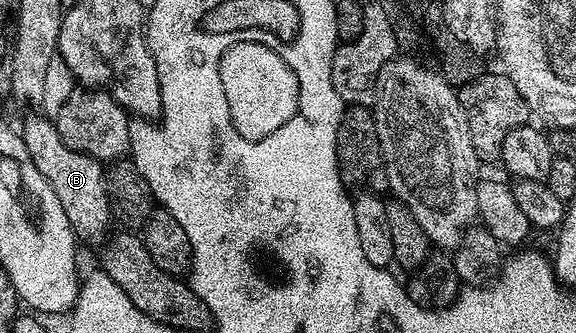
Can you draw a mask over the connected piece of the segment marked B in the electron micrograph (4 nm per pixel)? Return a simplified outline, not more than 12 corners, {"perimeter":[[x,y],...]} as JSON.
{"perimeter":[[55,121],[20,135],[79,241],[112,225],[103,161],[69,149]]}

